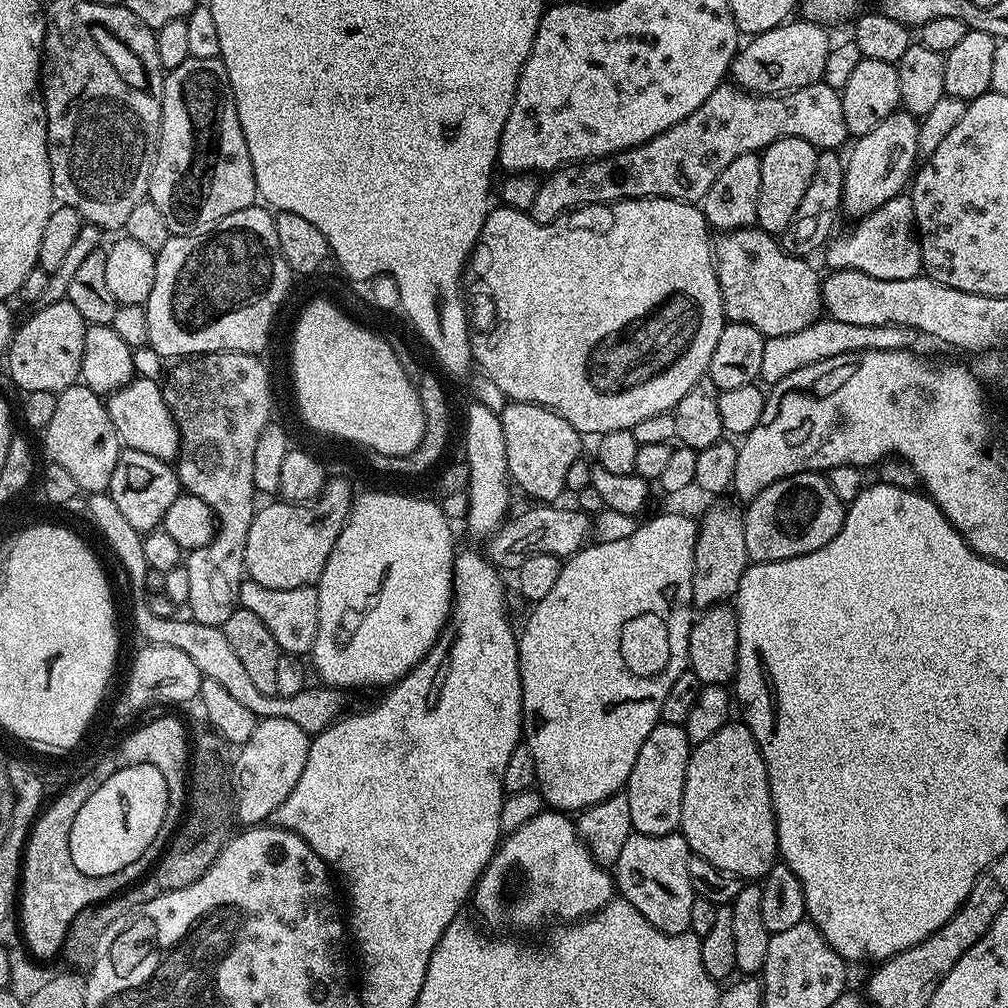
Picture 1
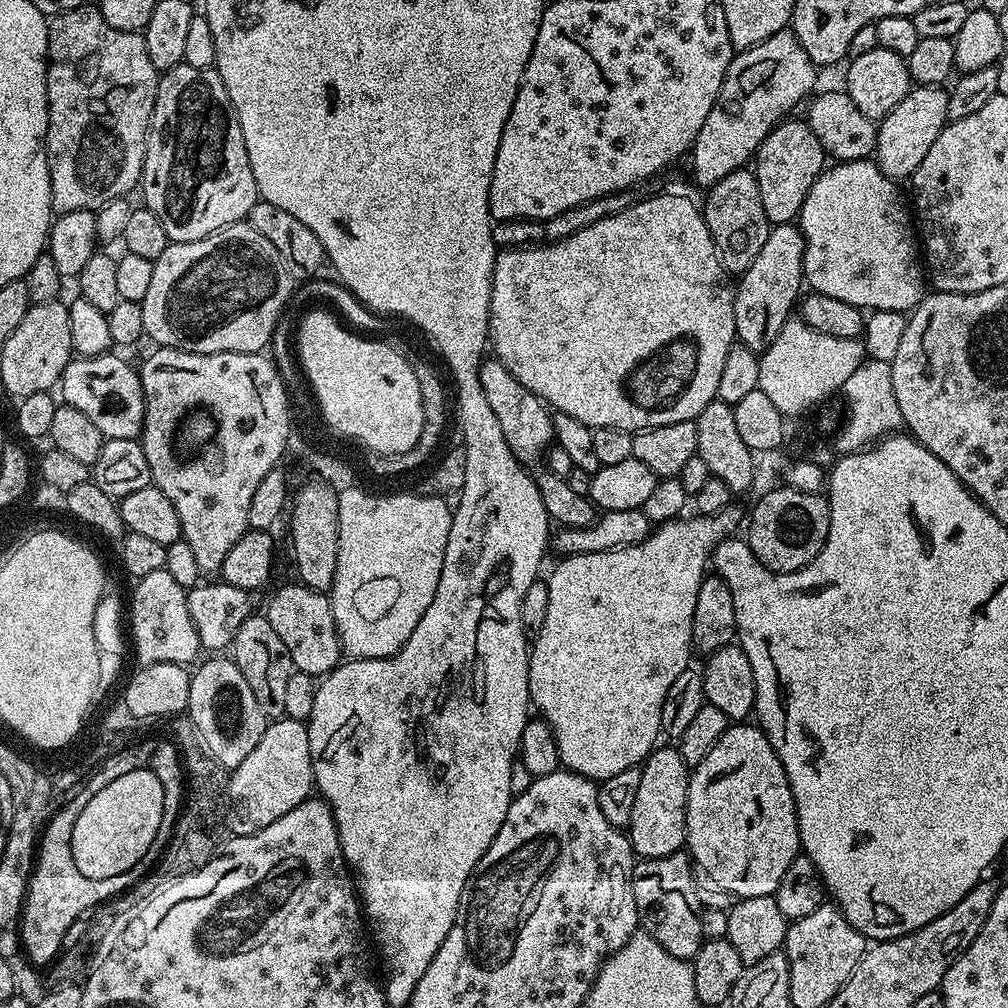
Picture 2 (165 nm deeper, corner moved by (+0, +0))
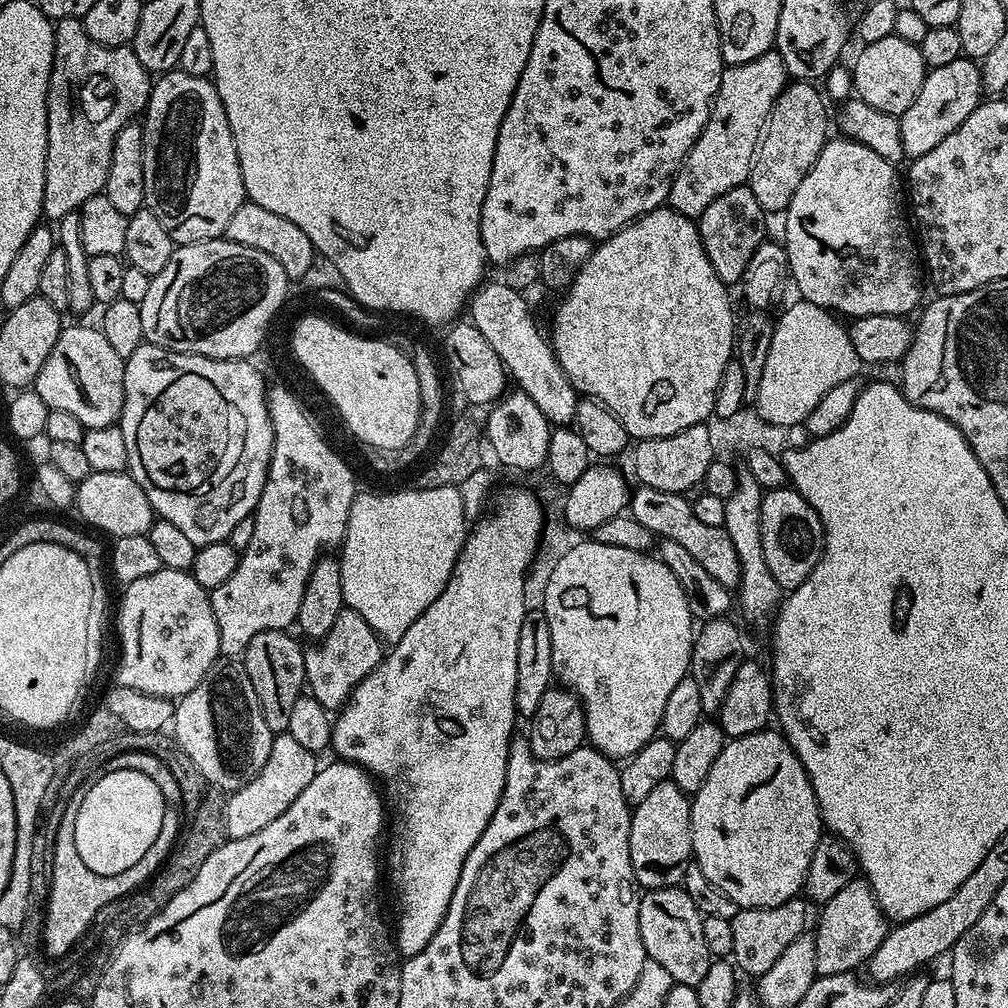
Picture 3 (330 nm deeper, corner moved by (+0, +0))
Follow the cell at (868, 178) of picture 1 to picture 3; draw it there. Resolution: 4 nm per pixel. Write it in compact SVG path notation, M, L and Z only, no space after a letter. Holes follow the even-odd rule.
M961 58L947 66L931 69L922 82L922 90L918 90L918 98L910 102L910 110L906 110L898 118L905 157L915 158L934 150L934 146L938 146L942 138L954 134L954 130L958 130L958 126L962 126L962 122L966 122L970 114L974 114L984 95L980 64L975 60Z

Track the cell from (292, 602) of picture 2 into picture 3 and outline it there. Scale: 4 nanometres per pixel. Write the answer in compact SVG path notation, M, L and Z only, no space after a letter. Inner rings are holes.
M344 607L338 614L338 622L330 626L330 634L304 648L304 678L307 691L322 706L339 710L347 704L352 691L380 665L386 655L385 645L366 618L353 608Z

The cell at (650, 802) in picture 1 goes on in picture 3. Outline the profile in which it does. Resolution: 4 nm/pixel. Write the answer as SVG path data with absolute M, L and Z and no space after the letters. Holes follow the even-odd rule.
M663 780L642 802L632 808L632 825L630 826L630 866L634 866L634 878L641 889L675 888L683 885L686 866L693 863L692 855L692 805L689 793L672 783Z

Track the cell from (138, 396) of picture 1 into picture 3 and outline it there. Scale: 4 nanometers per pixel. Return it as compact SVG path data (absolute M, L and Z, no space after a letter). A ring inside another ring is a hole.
M64 326L58 342L54 342L54 350L50 350L50 358L46 358L42 370L38 370L34 391L50 410L74 414L85 429L110 426L119 421L124 405L124 362L125 357L112 349L99 327Z

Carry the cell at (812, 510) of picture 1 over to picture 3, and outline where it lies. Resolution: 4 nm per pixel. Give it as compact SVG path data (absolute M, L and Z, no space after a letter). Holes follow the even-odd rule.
M791 486L774 488L764 493L762 502L762 550L766 554L766 566L774 574L774 582L782 590L791 590L802 586L810 578L810 570L818 566L822 554L826 551L824 527L818 514Z

